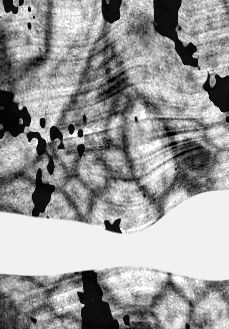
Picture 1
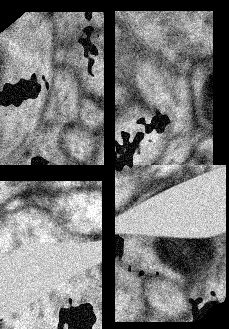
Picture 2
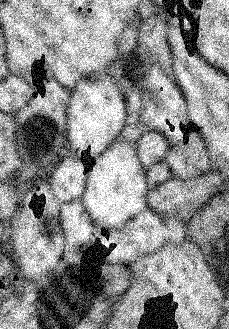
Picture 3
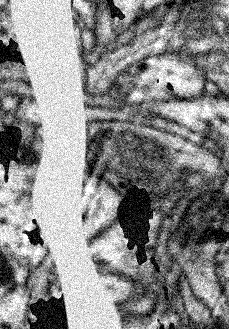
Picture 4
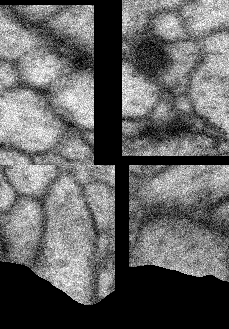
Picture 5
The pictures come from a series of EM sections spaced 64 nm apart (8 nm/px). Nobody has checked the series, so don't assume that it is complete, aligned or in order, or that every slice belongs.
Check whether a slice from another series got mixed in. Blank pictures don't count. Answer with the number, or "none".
4

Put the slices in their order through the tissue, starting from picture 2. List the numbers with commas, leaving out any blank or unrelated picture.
2, 3, 1, 5

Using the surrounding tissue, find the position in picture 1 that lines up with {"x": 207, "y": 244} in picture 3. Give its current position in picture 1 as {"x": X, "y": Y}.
{"x": 27, "y": 308}

